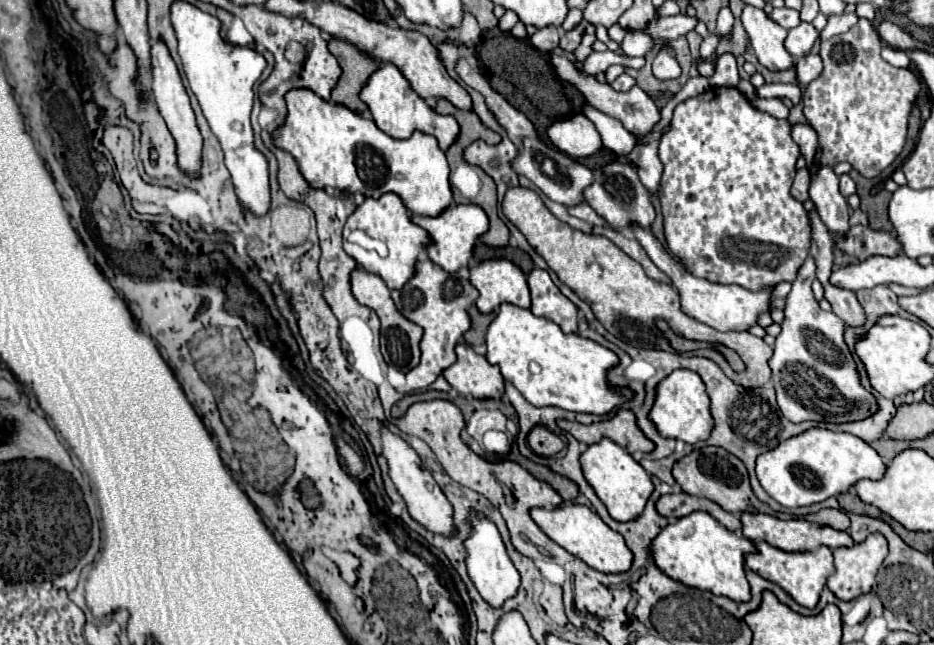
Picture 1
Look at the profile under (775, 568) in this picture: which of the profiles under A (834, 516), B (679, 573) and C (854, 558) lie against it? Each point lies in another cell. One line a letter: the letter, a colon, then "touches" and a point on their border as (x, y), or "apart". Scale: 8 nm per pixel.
A: apart
B: touches (750, 554)
C: touches (834, 568)

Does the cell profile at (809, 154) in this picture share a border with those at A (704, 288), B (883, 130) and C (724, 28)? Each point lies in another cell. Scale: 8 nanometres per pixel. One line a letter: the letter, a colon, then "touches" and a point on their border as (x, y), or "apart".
A: apart
B: touches (815, 134)
C: apart

